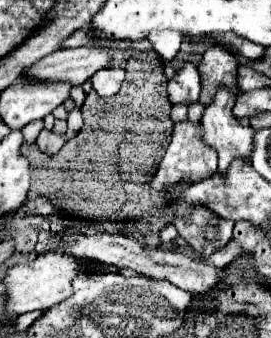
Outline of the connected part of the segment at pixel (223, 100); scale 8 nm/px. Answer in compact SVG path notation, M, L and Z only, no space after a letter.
M220 85L216 89L216 95L214 95L212 103L206 105L204 115L200 119L202 131L204 131L204 141L218 151L218 171L220 173L224 173L228 169L232 159L236 159L236 157L250 157L250 151L252 151L252 131L254 129L250 127L248 119L238 119L238 117L232 115L234 103L236 103L236 93L230 87Z

